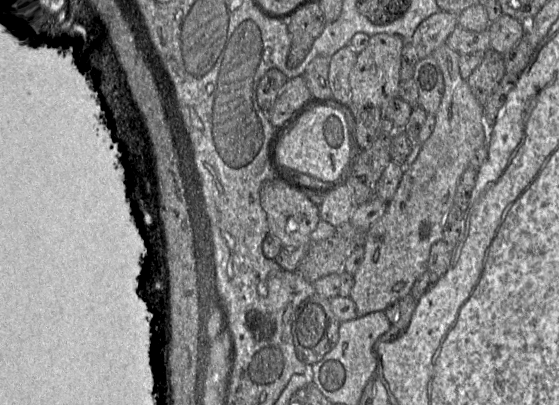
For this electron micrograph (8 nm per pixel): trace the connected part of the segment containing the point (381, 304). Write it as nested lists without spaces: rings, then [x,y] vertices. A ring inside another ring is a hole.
[[[446,43],[437,47],[432,56],[443,75],[444,93],[435,113],[435,127],[431,136],[421,145],[421,150],[411,165],[406,165],[404,174],[393,198],[388,202],[384,215],[365,233],[363,261],[354,273],[354,285],[350,298],[356,305],[357,317],[385,309],[408,294],[416,280],[428,270],[431,247],[443,239],[444,220],[452,206],[459,181],[468,168],[475,152],[488,144],[490,126],[485,122],[483,106],[474,96],[467,80],[462,78],[459,68],[460,54]]]

